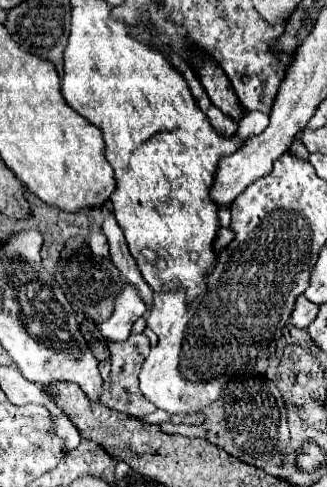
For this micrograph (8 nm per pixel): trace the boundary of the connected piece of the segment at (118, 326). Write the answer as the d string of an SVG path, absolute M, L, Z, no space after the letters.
M126 283L114 301L112 317L106 319L104 323L100 323L100 333L108 341L124 341L124 337L128 337L128 333L132 331L134 321L144 317L146 311L148 311L148 307L140 299L136 287Z

